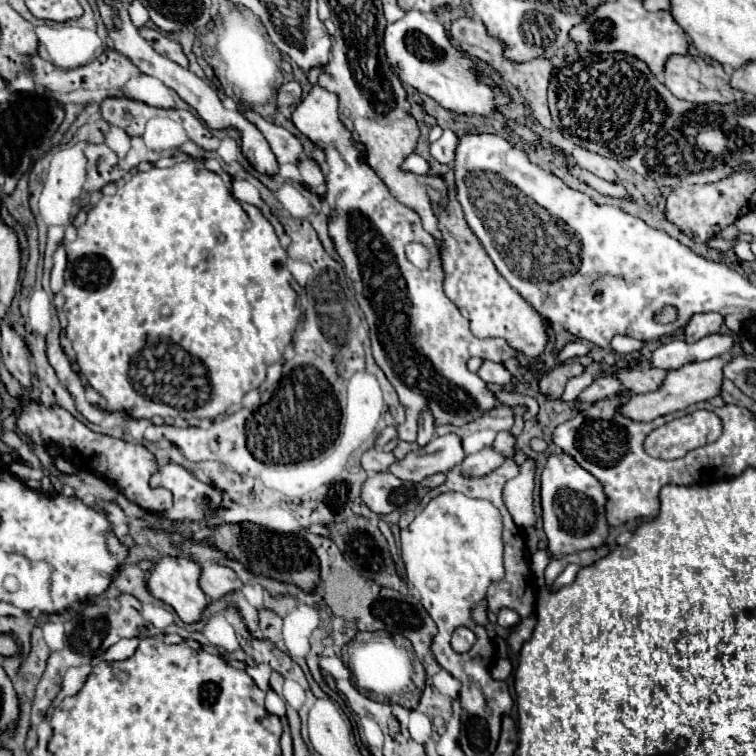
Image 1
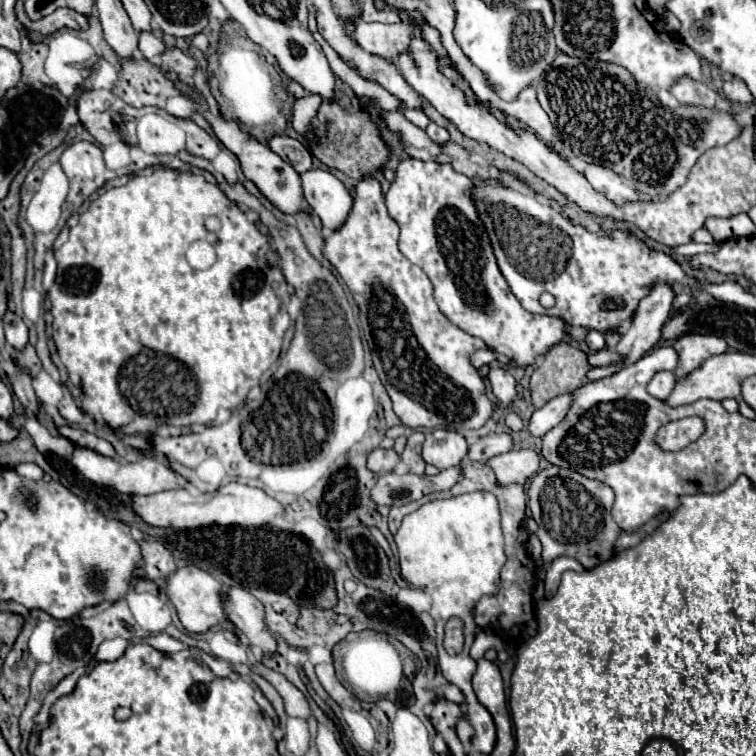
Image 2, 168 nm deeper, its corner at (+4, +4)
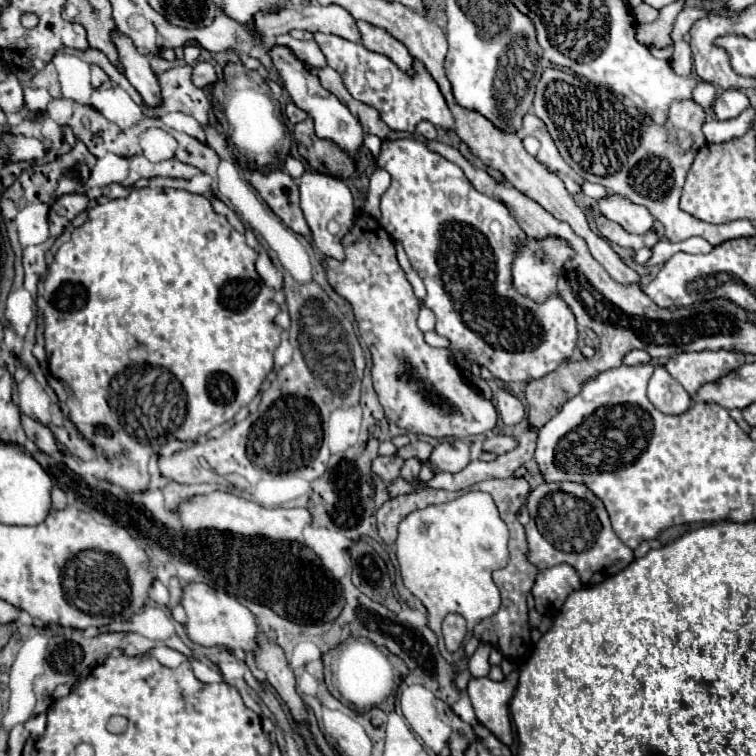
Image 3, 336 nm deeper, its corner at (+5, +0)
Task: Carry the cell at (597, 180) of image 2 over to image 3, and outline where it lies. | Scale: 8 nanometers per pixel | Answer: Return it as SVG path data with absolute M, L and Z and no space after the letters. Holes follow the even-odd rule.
M611 194L597 200L599 212L603 212L609 220L619 222L627 232L645 234L653 228L655 218L645 206L635 206L635 202L627 202L621 194Z

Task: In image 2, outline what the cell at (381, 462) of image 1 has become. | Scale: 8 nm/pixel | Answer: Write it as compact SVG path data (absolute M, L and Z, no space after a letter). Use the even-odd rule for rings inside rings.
M376 448L376 450L368 456L368 468L370 468L372 472L376 472L376 474L392 472L398 462L400 462L400 456L398 456L394 450Z

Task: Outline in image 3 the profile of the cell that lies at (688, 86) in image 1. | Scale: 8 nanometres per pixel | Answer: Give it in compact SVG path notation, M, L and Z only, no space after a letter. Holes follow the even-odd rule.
M693 98L683 102L673 102L669 110L669 122L677 130L685 130L693 136L693 148L701 148L705 144L705 136L701 132L701 126L705 122L705 108L699 106Z

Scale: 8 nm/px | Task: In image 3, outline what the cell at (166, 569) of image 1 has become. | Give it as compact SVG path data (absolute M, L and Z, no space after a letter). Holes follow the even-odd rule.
M191 582L183 588L181 594L181 604L187 612L187 636L201 646L225 646L229 650L233 648L243 648L245 652L255 648L255 634L259 632L257 622L253 618L253 614L241 606L235 598L227 596L223 590L211 588L207 584L199 584L199 582Z

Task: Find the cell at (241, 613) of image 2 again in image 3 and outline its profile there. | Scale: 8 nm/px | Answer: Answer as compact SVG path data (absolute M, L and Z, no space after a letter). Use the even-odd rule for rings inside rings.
M259 632L255 636L255 650L251 652L251 658L255 662L257 668L265 670L267 674L267 682L279 692L279 696L287 702L287 706L291 708L291 714L295 720L307 720L307 712L305 712L305 702L301 700L301 696L297 694L297 686L295 686L295 676L287 666L285 654L281 650L279 644L275 644L267 634Z

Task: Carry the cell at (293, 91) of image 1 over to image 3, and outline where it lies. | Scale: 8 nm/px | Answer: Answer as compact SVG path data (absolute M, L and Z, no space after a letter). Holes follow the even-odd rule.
M289 100L287 108L285 108L285 114L287 114L287 118L289 118L293 124L297 124L297 122L301 122L301 120L307 118L307 112L305 112L305 110L299 110L293 100Z

